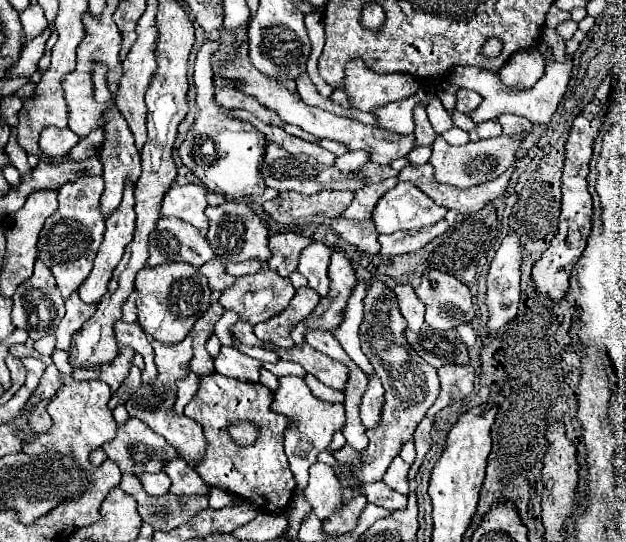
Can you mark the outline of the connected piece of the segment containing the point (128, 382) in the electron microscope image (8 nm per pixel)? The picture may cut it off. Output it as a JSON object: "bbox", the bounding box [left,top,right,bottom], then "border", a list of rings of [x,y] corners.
{"bbox":[109,366,141,410],"border":[[[131,366],[129,376],[123,380],[121,388],[111,396],[111,400],[109,400],[109,408],[113,410],[115,406],[123,404],[123,402],[125,402],[125,400],[127,400],[139,386],[141,386],[141,370],[139,370],[137,366]]]}

